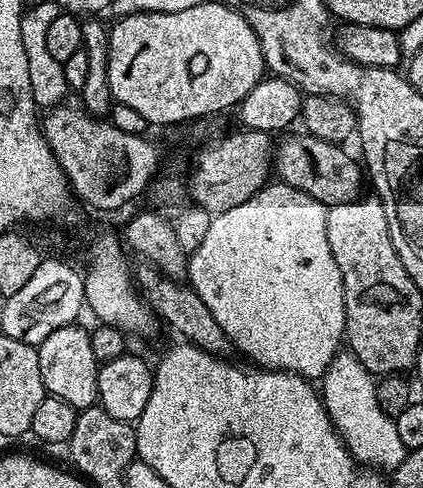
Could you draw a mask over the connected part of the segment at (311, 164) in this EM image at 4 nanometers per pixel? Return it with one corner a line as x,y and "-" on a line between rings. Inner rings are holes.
285,132
276,139
273,152
273,170
284,185
295,188
315,200
319,200
326,208
354,202
362,197
361,178
363,182
363,166
356,157
345,151
344,145
319,140
314,134

